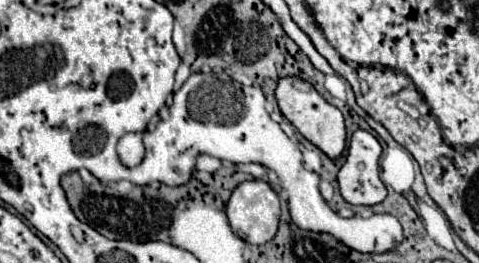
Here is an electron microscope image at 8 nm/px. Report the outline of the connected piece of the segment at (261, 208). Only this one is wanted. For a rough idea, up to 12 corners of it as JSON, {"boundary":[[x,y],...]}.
{"boundary":[[265,181],[231,193],[231,229],[251,245],[277,233],[279,197]]}

